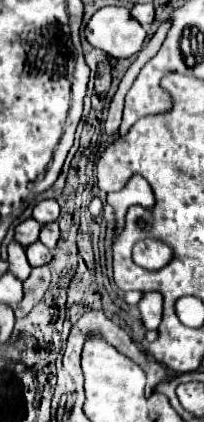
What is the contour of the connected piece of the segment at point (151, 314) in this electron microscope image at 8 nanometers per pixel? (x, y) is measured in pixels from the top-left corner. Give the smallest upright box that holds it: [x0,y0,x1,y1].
[139,292,163,330]

